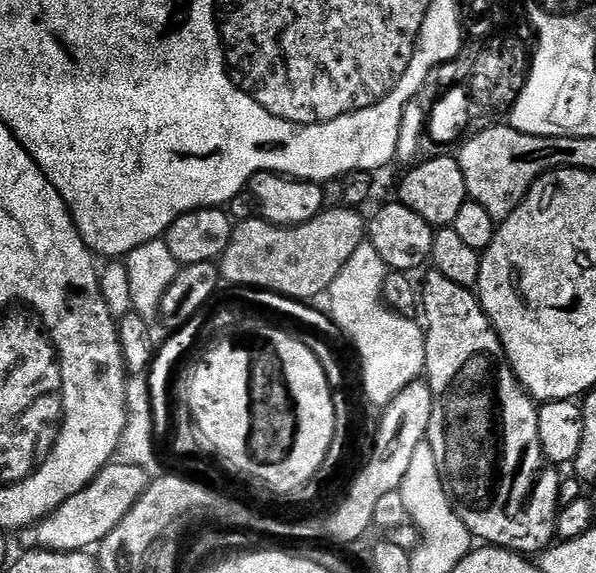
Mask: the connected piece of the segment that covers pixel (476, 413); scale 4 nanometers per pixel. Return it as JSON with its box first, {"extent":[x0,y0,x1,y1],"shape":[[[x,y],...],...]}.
{"extent":[422,269,560,557],"shape":[[[430,269],[426,275],[426,284],[422,287],[422,307],[426,310],[426,323],[424,322],[424,334],[426,337],[426,370],[425,378],[430,384],[432,401],[432,421],[428,425],[426,442],[432,445],[432,453],[436,456],[436,469],[440,469],[440,481],[444,485],[446,495],[454,504],[454,511],[464,521],[464,525],[470,530],[475,540],[492,547],[502,547],[506,551],[515,552],[523,557],[534,557],[546,550],[555,542],[560,502],[558,503],[558,471],[554,465],[548,465],[546,454],[542,452],[540,445],[540,425],[538,424],[539,404],[531,399],[527,391],[522,387],[522,382],[514,376],[514,370],[506,361],[506,354],[502,343],[498,339],[494,326],[486,316],[486,310],[482,308],[477,294],[469,287],[456,285],[456,281],[450,281],[438,270]]]}

